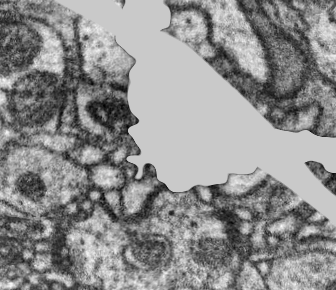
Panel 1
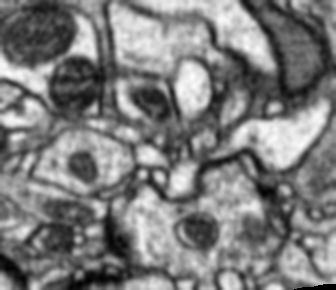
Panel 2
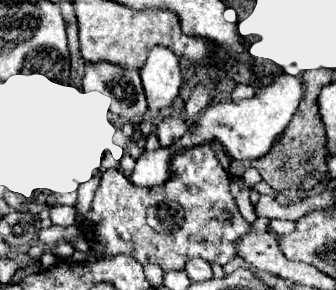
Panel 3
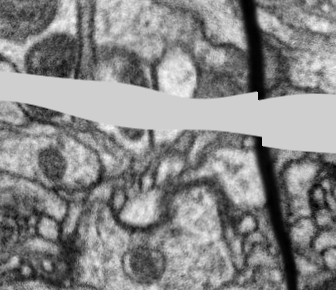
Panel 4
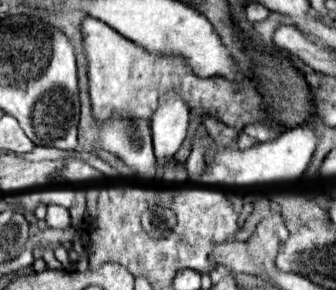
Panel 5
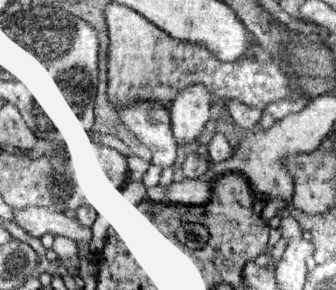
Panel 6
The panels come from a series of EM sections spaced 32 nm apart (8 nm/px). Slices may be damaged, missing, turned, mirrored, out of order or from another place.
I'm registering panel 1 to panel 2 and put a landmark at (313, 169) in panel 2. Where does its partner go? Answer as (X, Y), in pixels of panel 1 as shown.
(272, 197)

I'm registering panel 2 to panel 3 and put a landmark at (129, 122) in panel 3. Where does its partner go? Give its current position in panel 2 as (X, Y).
(161, 137)

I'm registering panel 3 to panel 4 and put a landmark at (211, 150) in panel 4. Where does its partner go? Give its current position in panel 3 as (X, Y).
(204, 113)

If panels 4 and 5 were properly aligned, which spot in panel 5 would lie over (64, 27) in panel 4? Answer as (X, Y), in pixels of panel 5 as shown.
(63, 75)

